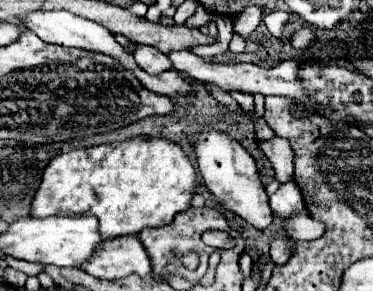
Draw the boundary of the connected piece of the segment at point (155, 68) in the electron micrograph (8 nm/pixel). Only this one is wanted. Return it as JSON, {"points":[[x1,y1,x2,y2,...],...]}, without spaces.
{"points":[[138,44,136,50,134,50,134,60,140,68,144,68,144,72,152,74,152,76,158,76,160,72,166,72,166,70,172,70,172,64,168,60,166,54,162,54,160,50,152,48,152,46,144,46,144,44]]}

